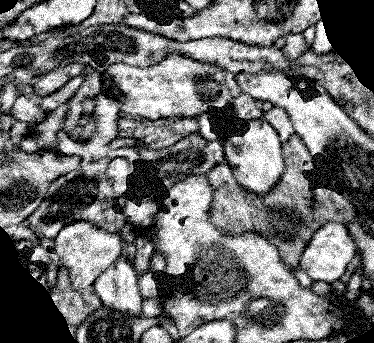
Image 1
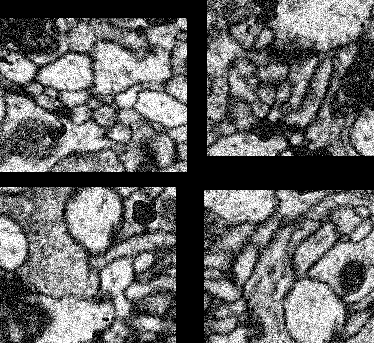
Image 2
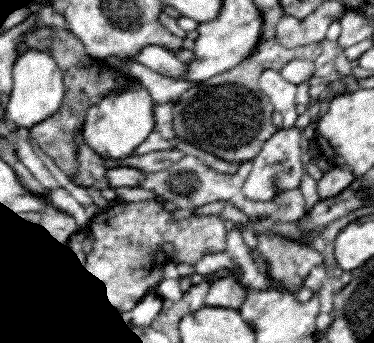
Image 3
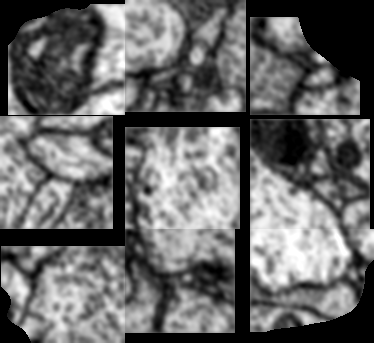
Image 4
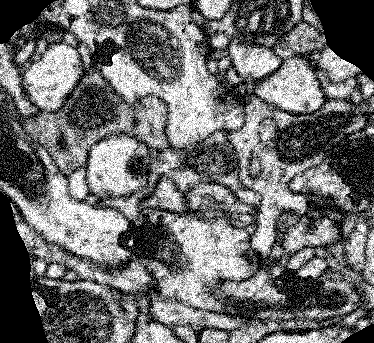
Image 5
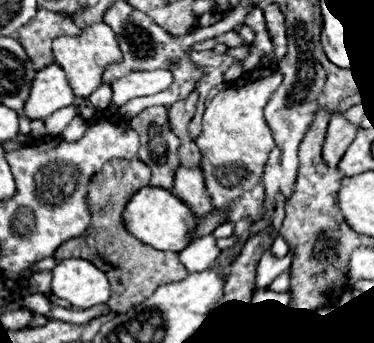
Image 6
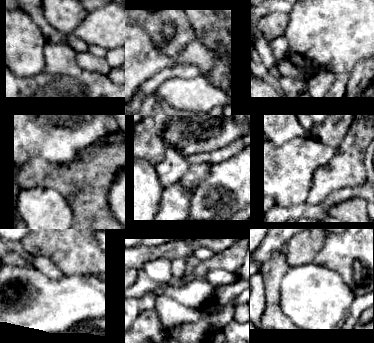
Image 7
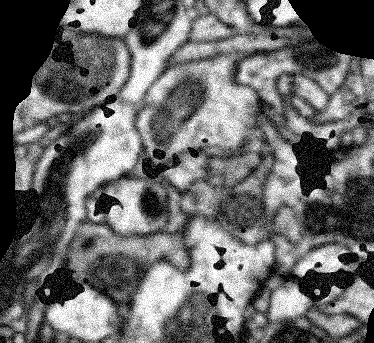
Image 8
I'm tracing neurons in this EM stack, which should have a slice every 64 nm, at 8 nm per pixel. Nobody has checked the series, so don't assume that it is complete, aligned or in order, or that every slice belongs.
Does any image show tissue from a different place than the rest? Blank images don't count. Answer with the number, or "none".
4

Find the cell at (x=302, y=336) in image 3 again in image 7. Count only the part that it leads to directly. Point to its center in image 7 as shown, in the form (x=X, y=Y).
(x=363, y=260)

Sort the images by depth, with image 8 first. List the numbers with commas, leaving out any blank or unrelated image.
8, 5, 1, 6, 2, 7, 3

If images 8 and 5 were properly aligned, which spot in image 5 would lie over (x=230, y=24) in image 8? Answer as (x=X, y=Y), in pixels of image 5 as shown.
(x=236, y=342)

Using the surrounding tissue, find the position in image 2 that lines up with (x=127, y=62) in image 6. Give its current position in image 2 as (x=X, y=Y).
(x=163, y=84)

